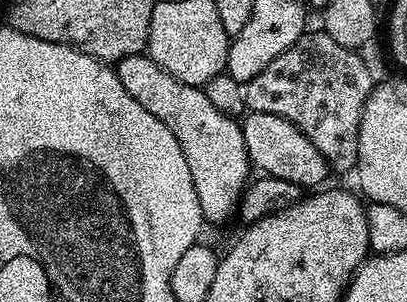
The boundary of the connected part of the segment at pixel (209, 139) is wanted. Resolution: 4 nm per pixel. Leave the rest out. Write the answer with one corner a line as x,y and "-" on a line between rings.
147,54
127,56
115,61
114,67
118,82
126,86
130,98
150,110
150,114
178,138
178,146
182,146
182,154
186,154
186,166
190,166
194,190
198,190
198,202
205,221
209,225
220,224
231,212
233,215
250,180
243,127
233,117
216,109
203,87
178,82

